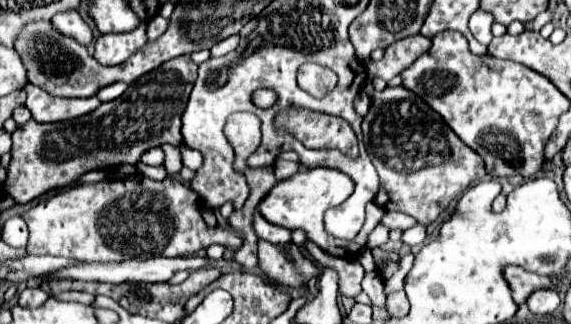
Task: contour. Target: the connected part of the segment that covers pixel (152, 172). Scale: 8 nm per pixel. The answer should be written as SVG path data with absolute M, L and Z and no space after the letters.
M136 162L136 168L138 168L140 174L144 174L148 178L154 178L154 180L164 180L164 176L166 176L164 166L148 166L148 164L142 164L142 162Z

